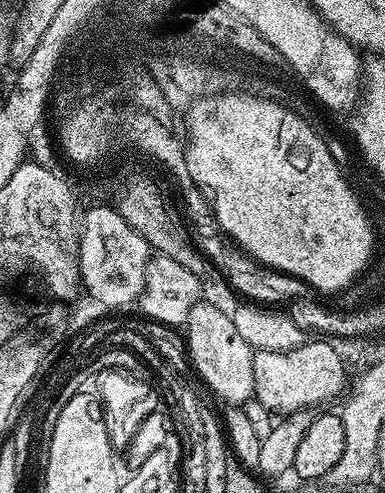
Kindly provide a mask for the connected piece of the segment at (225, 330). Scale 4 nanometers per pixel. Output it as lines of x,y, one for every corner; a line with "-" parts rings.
199,301
191,309
189,322
183,331
187,344
187,356
192,370
199,376
200,382
210,387
225,405
245,405
253,393
253,357
254,350
239,337
233,324
232,314
228,310
220,311
213,303

